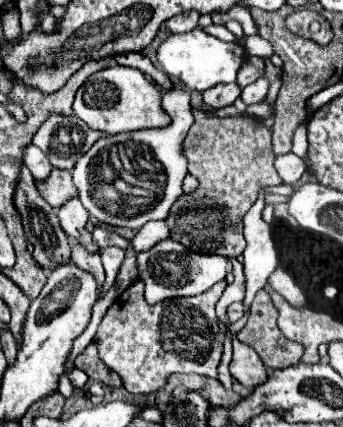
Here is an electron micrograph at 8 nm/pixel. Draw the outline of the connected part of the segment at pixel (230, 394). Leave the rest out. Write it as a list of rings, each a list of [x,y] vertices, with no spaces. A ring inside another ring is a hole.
[[[210,377],[204,379],[200,395],[204,399],[208,399],[212,405],[228,405],[228,407],[232,407],[232,405],[236,405],[240,401],[240,395],[236,395],[234,391],[226,391],[216,383],[218,383],[218,379],[210,379]]]

